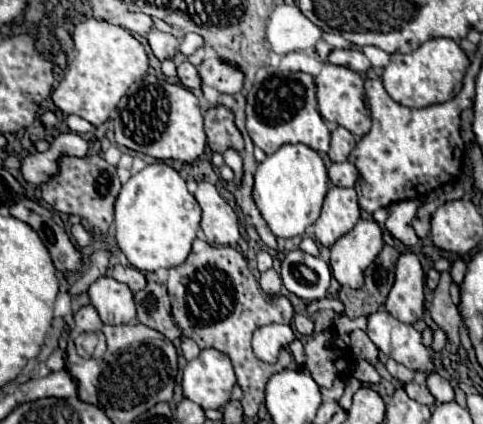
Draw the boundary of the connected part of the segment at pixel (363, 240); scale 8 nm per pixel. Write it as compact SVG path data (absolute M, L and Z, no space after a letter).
M360 220L330 246L330 270L340 286L360 288L364 270L382 250L382 230L374 220Z

